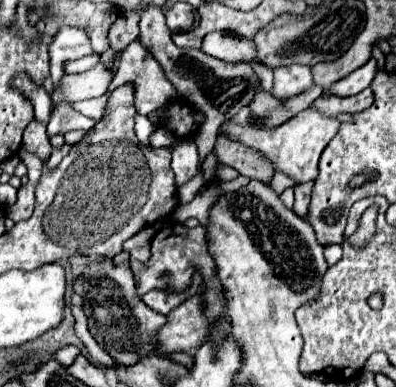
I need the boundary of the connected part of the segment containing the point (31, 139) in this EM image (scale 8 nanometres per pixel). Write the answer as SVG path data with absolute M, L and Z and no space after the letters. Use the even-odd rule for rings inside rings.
M33 121L29 123L29 129L23 133L23 149L37 155L41 161L49 159L53 147L47 139L47 133L45 133L45 125Z

